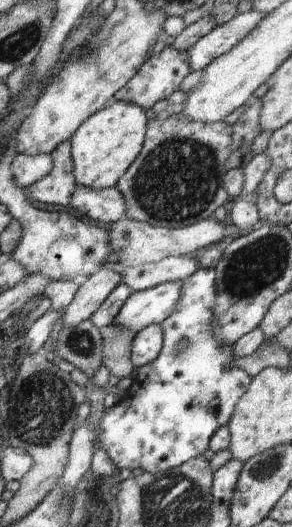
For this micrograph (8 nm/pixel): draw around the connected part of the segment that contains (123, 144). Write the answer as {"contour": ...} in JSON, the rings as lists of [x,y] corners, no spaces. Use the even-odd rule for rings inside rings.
{"contour":[[[126,101],[111,102],[107,108],[96,112],[92,117],[86,119],[76,129],[76,133],[70,139],[73,174],[77,185],[80,187],[90,187],[90,189],[104,189],[116,186],[118,180],[140,155],[143,143],[145,142],[148,123],[149,119],[146,117],[146,111],[140,109],[138,105],[126,103]]]}

